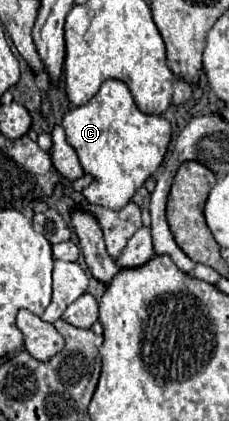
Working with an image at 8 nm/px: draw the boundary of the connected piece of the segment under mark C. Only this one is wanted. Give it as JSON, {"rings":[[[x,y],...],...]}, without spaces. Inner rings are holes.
{"rings":[[[106,80],[88,104],[78,106],[64,116],[62,126],[68,144],[78,154],[84,174],[94,178],[82,194],[88,202],[110,210],[122,210],[146,178],[158,170],[172,136],[170,122],[162,116],[140,112],[128,86],[120,80]]]}

